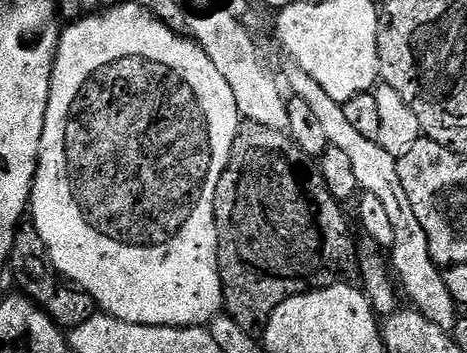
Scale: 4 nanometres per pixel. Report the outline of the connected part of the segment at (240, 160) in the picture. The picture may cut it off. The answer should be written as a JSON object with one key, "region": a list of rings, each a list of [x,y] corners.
{"region":[[[243,121],[239,125],[230,158],[216,184],[214,219],[218,229],[218,281],[222,285],[224,308],[228,316],[236,320],[240,328],[244,328],[244,332],[254,334],[261,331],[266,321],[272,316],[272,312],[276,312],[276,308],[280,308],[280,304],[284,304],[284,300],[292,296],[309,294],[312,290],[323,290],[329,286],[339,285],[343,280],[353,279],[350,278],[353,274],[355,277],[356,269],[360,264],[360,250],[356,242],[354,246],[354,234],[350,231],[350,222],[342,210],[345,210],[343,203],[336,201],[332,192],[328,192],[321,169],[283,131],[273,130],[255,122]]]}

